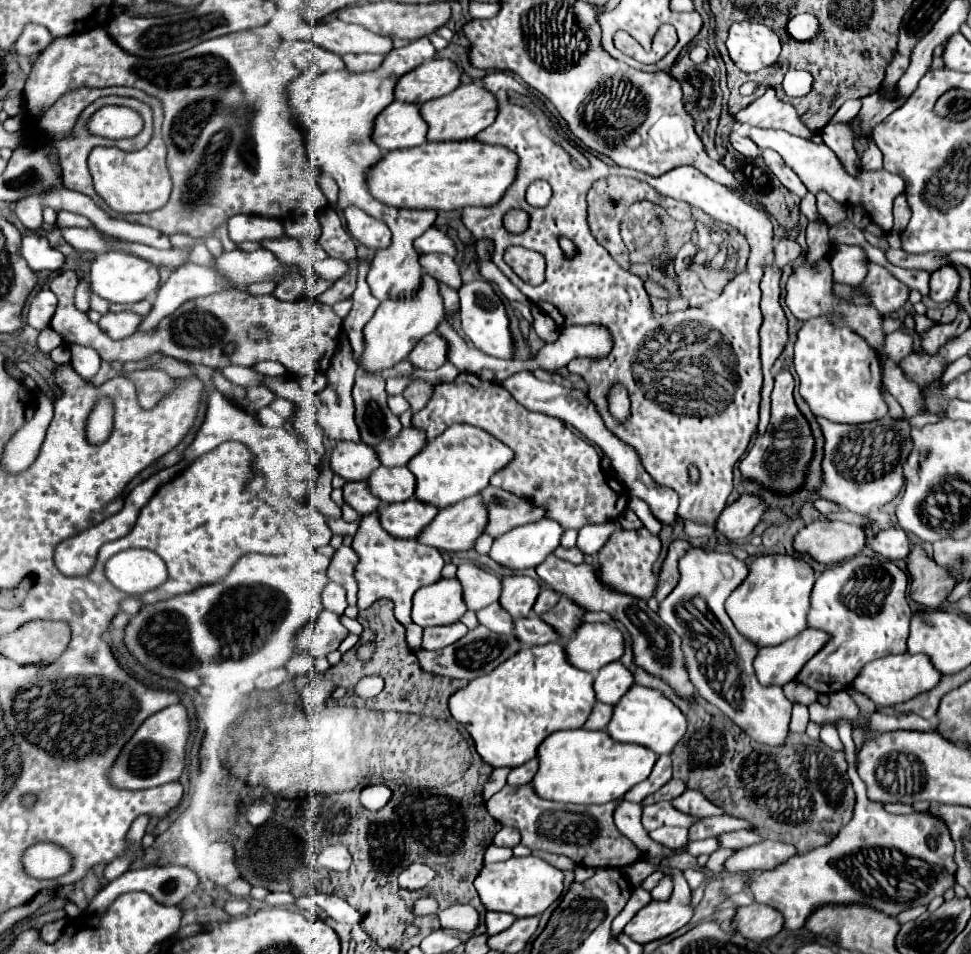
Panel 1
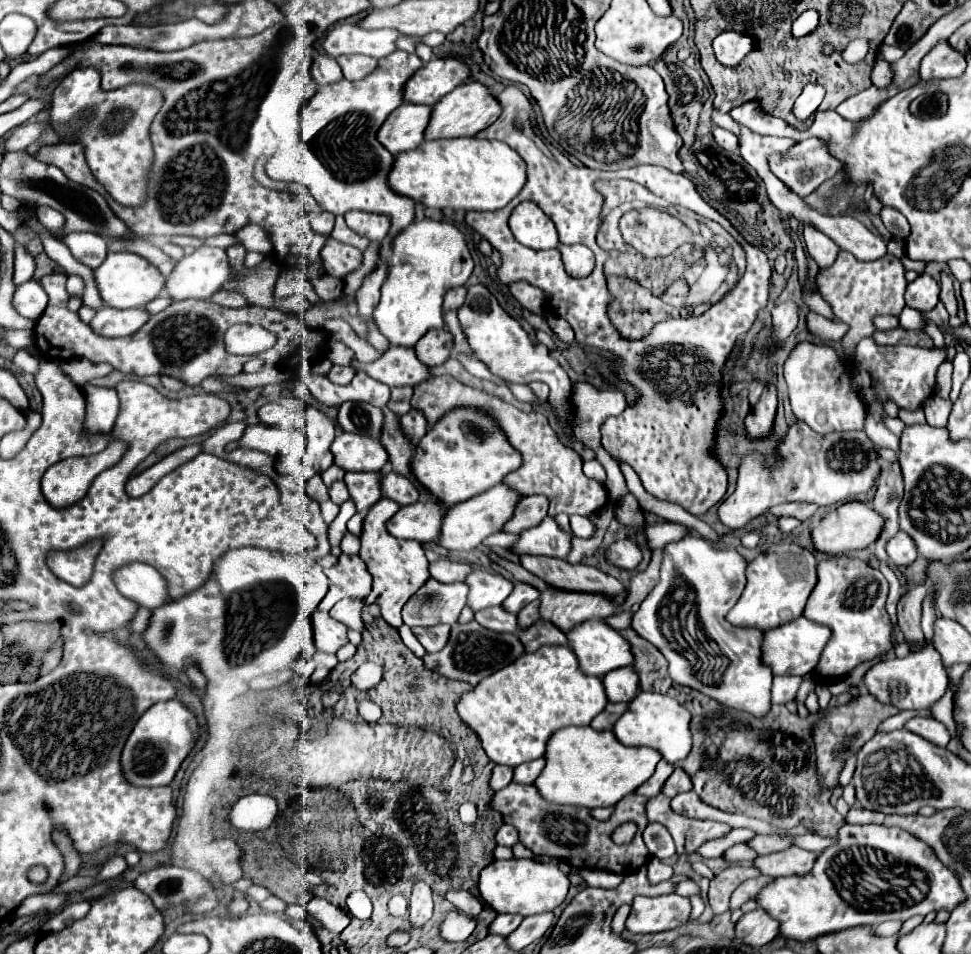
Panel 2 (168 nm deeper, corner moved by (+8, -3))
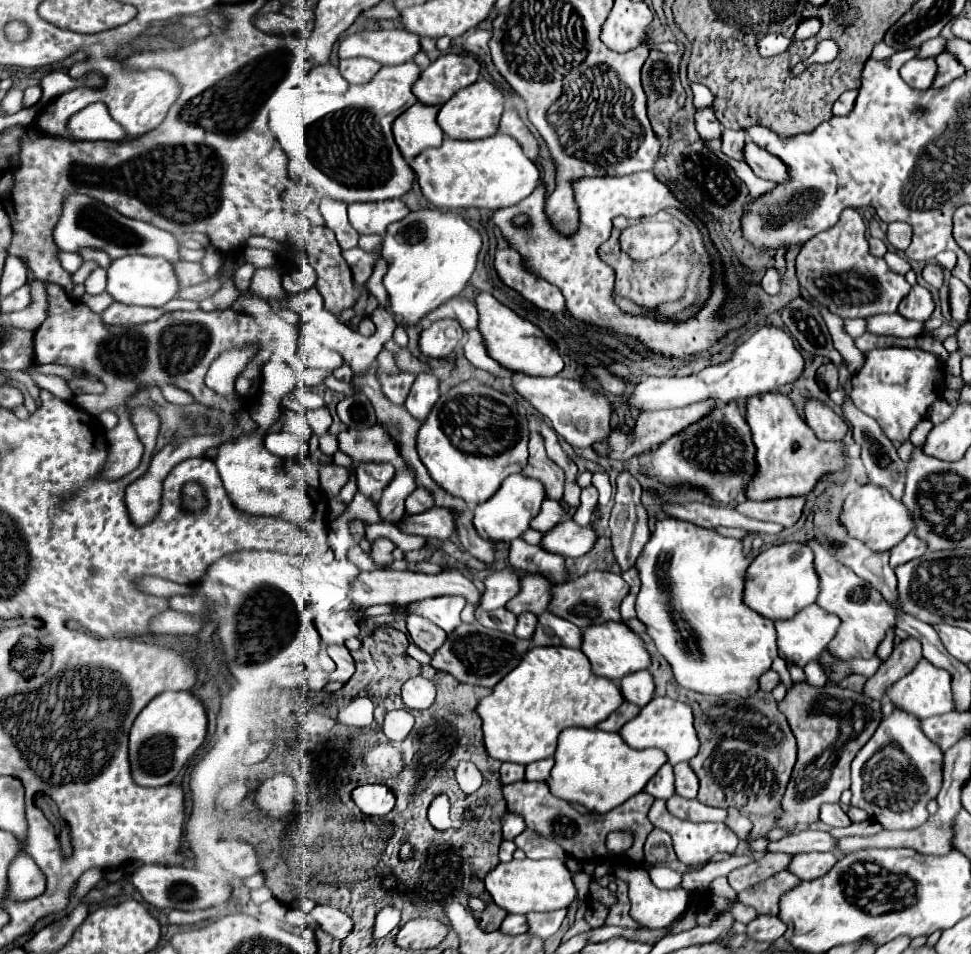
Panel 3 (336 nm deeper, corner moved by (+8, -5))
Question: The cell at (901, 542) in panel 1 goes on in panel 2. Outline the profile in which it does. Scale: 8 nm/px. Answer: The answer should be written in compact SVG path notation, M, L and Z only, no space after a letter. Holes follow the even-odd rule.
M899 531L893 539L889 539L887 555L891 557L891 563L895 563L897 567L899 565L911 565L917 559L917 549L915 549L913 539L907 533Z

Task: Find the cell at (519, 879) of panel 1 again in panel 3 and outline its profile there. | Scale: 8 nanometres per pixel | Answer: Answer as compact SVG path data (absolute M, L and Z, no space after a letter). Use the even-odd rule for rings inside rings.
M523 859L499 863L487 877L485 887L491 893L493 901L505 909L507 913L531 913L531 911L555 911L569 907L577 897L577 889L573 885L571 873L559 859Z

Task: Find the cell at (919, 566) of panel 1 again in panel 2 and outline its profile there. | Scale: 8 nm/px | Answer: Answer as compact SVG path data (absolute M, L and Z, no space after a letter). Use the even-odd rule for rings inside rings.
M915 585L913 589L909 589L909 593L905 593L905 597L901 597L897 605L899 629L903 631L905 639L911 643L919 643L923 635L919 623L921 623L921 603L927 593L929 589L925 585Z

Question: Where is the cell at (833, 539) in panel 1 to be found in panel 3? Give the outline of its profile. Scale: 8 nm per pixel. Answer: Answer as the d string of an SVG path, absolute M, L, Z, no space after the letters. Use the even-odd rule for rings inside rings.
M867 483L853 491L843 505L841 523L847 527L847 533L859 541L863 541L873 551L891 551L907 533L915 531L913 517L909 515L909 509L903 507L901 501L893 499L889 491Z

